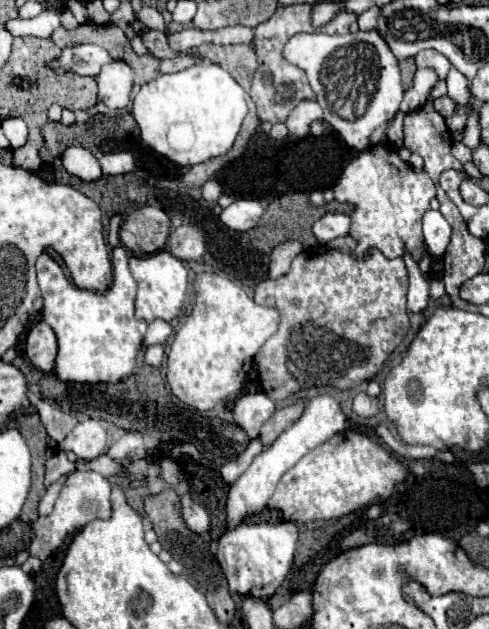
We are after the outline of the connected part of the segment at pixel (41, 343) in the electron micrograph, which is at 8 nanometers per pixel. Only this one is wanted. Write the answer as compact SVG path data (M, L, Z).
M36 323L30 333L28 333L28 339L26 339L26 357L30 359L30 363L44 371L44 373L50 373L54 369L54 359L56 359L56 335L54 331L44 323Z

